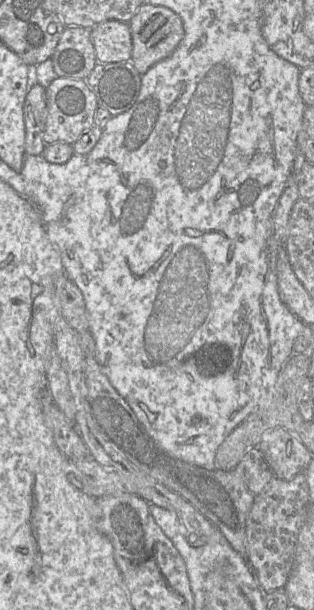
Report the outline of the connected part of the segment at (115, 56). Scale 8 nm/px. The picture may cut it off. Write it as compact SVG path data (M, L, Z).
M104 21L94 26L90 35L97 62L118 63L131 60L133 45L128 23Z

